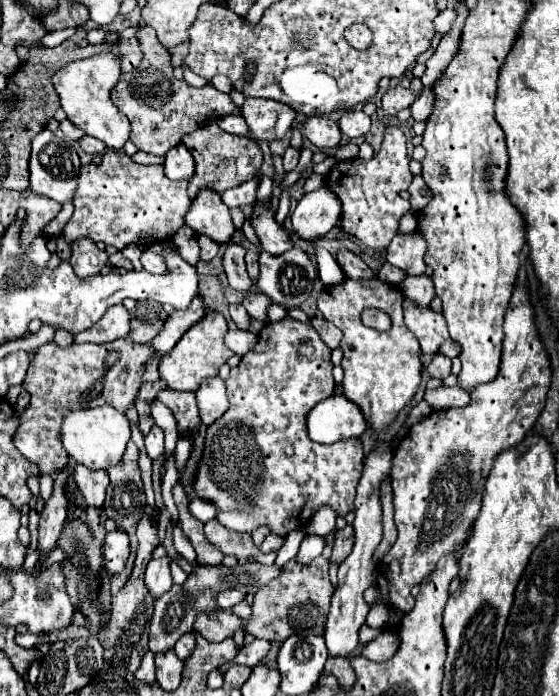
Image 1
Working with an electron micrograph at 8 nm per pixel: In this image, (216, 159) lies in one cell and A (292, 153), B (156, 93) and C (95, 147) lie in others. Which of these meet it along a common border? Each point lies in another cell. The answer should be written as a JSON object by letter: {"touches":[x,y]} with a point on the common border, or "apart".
{"A":"apart","B":{"touches":[196,129]},"C":"apart"}

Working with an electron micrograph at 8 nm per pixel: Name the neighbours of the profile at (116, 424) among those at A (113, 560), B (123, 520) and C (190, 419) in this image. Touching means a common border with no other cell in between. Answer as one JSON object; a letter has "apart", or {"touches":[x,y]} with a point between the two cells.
{"A":"apart","B":{"touches":[122,457]},"C":"apart"}

